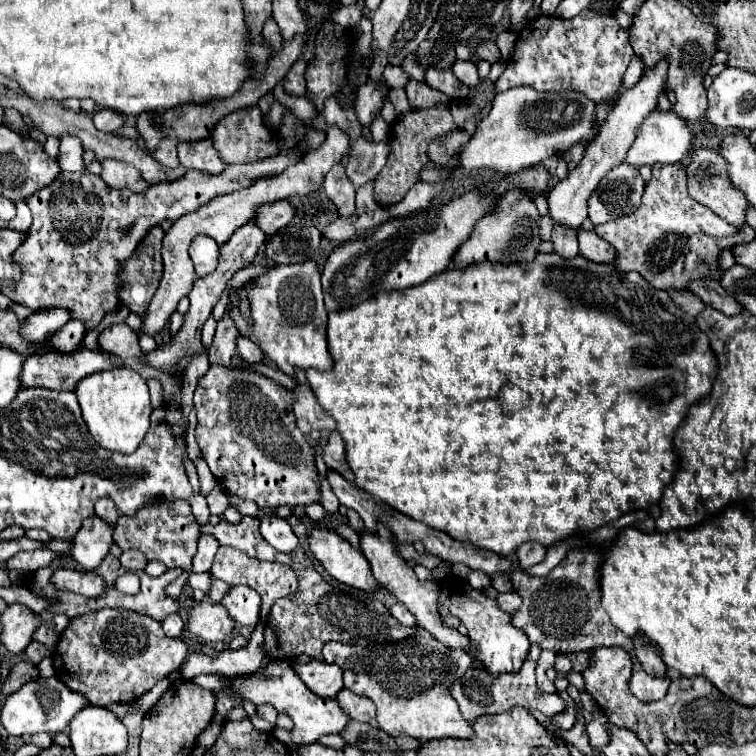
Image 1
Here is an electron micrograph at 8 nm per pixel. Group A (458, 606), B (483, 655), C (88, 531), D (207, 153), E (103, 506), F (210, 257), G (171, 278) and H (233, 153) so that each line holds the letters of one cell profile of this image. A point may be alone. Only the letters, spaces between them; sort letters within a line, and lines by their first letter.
A B
C
D
E
F
G
H

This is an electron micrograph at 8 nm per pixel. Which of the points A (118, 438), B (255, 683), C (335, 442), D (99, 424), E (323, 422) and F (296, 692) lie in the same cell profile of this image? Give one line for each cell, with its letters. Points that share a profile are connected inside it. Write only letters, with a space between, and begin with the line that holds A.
A D
B F
C
E

